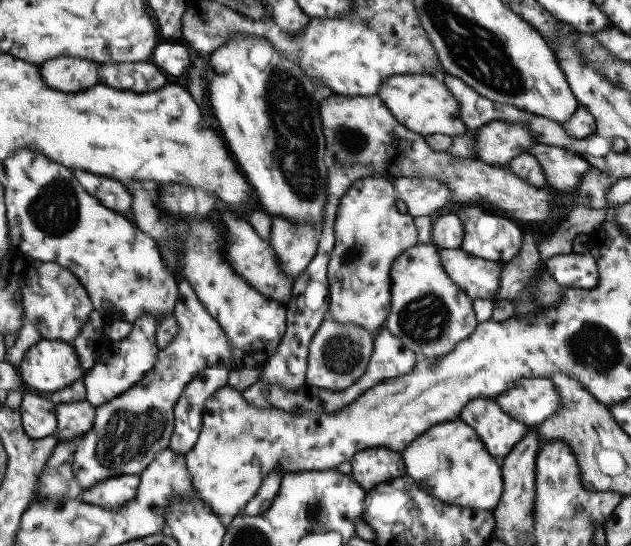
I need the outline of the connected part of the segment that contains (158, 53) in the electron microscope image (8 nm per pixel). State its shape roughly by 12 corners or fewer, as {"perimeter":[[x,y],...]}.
{"perimeter":[[162,40],[152,62],[168,78],[182,78],[190,64],[189,47]]}

